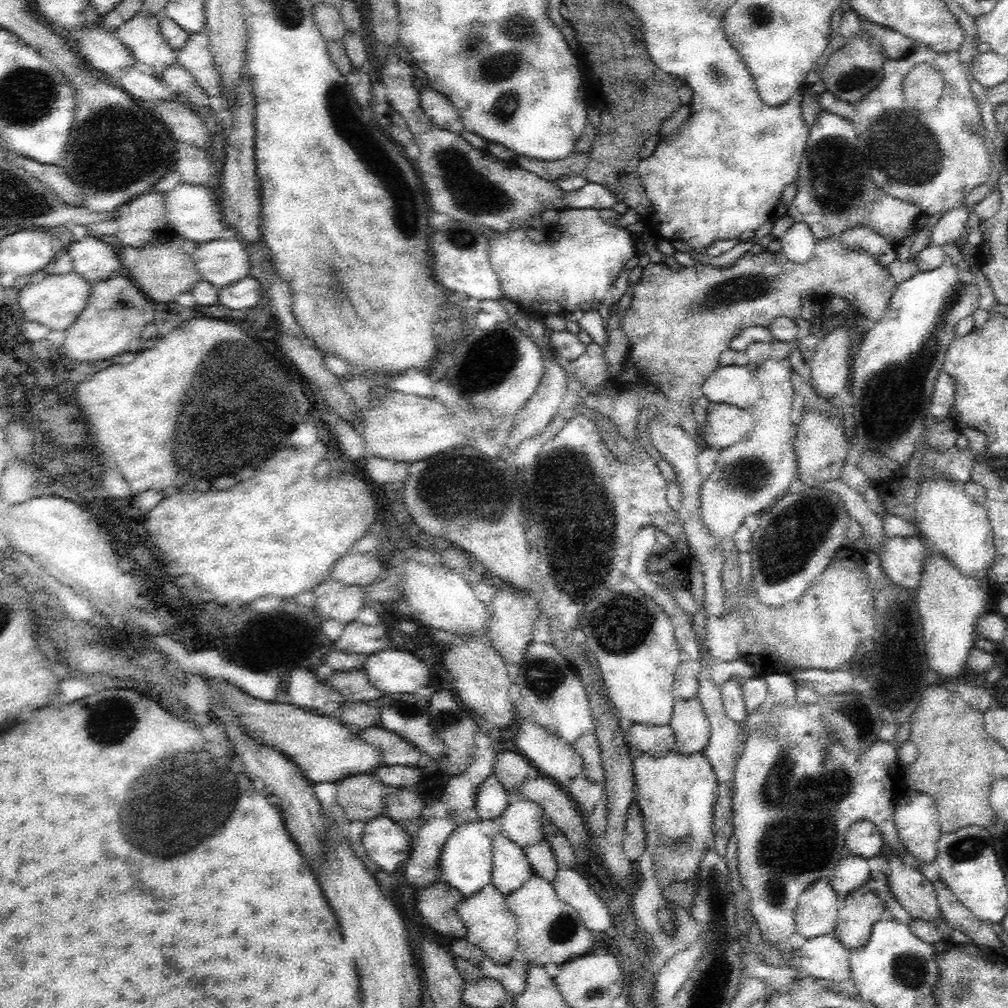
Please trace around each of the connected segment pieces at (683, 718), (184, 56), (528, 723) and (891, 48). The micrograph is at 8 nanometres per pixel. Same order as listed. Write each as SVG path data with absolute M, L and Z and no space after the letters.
M698 698L680 700L674 704L670 728L674 730L674 738L678 740L678 754L682 756L704 752L712 736L710 720L706 718L702 702Z
M198 32L188 38L188 42L178 50L178 64L196 76L208 96L222 94L222 76L216 68L214 54L210 50L210 36L206 32Z
M524 718L518 720L518 742L516 744L518 744L518 754L522 758L526 758L534 766L536 776L550 778L552 782L556 782L560 786L566 786L572 778L582 776L584 760L576 754L572 744L562 740L562 738L558 738L558 736L554 736L548 728L542 728L534 720L524 720Z
M862 20L862 28L874 36L876 40L880 40L884 52L886 52L886 58L906 58L914 46L916 46L916 40L904 36L902 32L896 32L896 30L890 30L890 28L884 28L884 26L878 26L878 24L872 24L868 20Z

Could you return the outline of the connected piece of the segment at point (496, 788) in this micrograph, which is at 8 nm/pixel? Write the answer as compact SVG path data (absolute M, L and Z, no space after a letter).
M492 774L486 778L486 782L480 784L480 790L476 794L476 820L488 822L488 820L500 820L500 816L506 812L510 804L510 792L500 784L500 780Z

